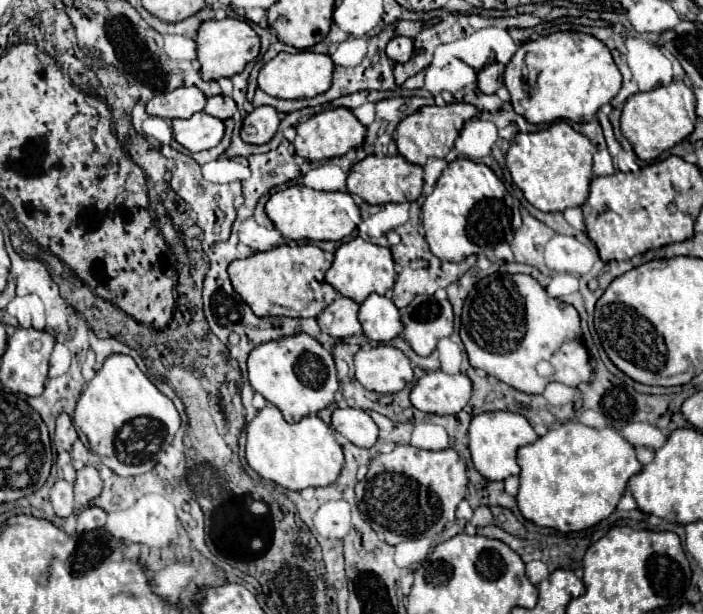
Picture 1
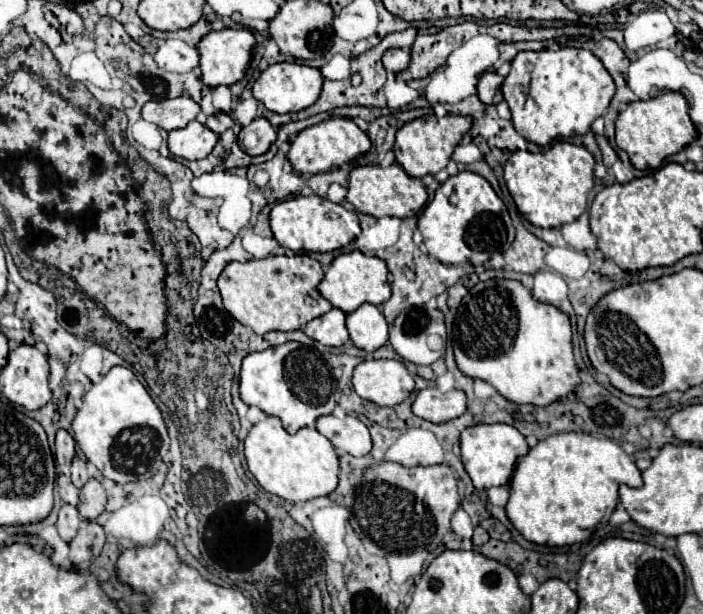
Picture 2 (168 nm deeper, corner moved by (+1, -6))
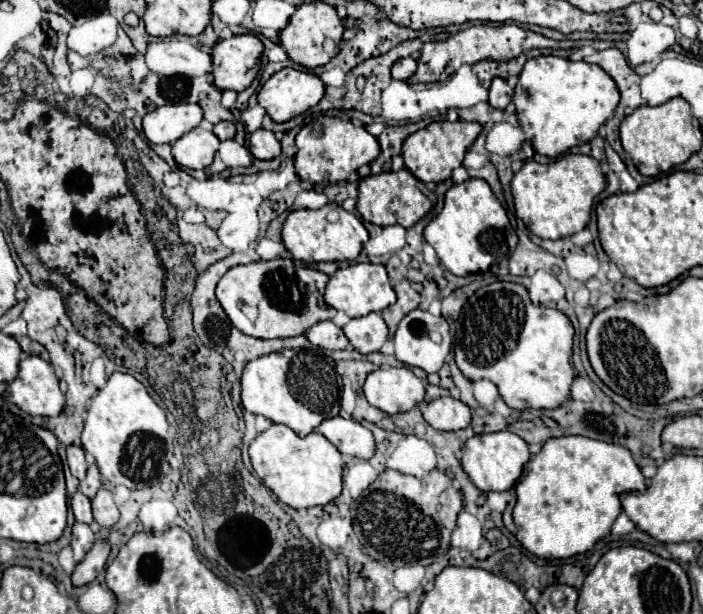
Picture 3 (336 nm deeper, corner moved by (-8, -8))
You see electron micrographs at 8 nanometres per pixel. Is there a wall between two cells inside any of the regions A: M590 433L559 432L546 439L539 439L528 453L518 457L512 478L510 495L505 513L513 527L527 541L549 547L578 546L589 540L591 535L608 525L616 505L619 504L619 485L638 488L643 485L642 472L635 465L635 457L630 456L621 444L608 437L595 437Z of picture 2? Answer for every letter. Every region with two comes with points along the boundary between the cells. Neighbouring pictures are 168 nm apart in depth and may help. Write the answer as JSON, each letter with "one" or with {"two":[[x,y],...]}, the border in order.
{"A":"one"}

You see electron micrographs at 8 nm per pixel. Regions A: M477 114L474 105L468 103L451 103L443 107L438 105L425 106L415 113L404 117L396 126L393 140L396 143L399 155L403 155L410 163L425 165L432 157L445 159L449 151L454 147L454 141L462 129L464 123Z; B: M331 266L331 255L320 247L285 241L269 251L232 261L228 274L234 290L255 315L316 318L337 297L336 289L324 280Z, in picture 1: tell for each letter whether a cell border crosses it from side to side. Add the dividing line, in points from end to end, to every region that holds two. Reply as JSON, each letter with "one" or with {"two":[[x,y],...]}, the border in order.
{"A":"one","B":"one"}

